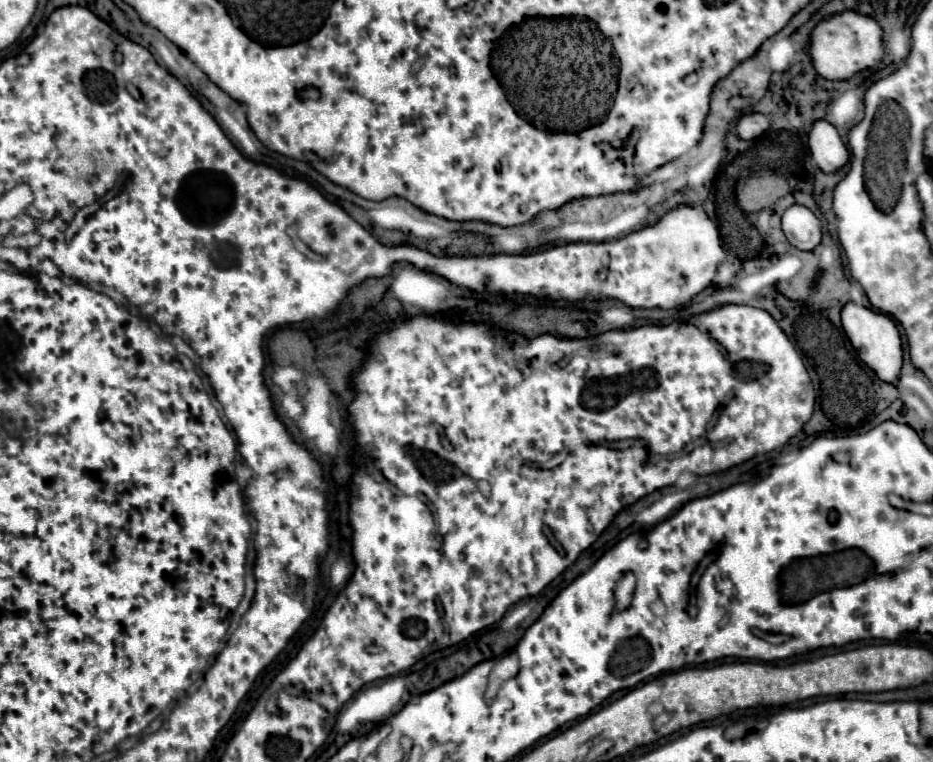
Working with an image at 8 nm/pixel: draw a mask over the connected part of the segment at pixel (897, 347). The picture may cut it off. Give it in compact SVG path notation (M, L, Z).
M847 303L841 311L843 329L851 341L851 345L857 349L863 363L867 363L881 381L893 383L899 377L899 369L903 363L903 349L901 349L901 337L895 321L887 317L885 313L877 313L873 309L867 309L857 303Z

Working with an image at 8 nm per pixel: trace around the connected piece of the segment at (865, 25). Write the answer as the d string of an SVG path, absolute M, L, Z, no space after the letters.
M845 11L823 19L811 33L811 59L817 73L829 81L845 81L853 75L871 69L881 63L885 55L883 47L883 29L871 17L859 15L855 11Z

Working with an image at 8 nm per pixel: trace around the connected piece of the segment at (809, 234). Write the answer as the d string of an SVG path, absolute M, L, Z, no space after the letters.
M791 205L785 213L783 213L783 233L787 237L787 241L801 249L801 251L811 251L821 243L821 221L819 217L803 207L803 205Z

